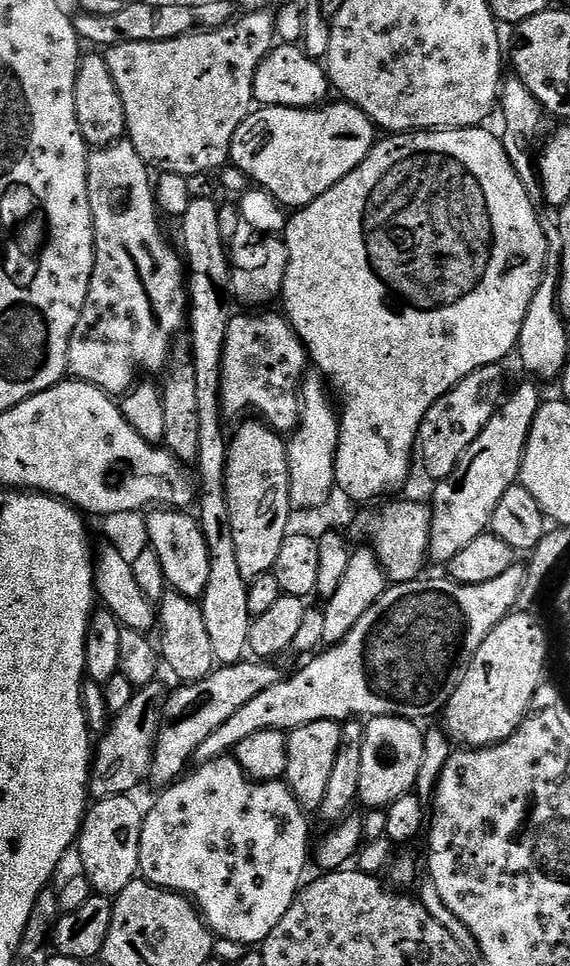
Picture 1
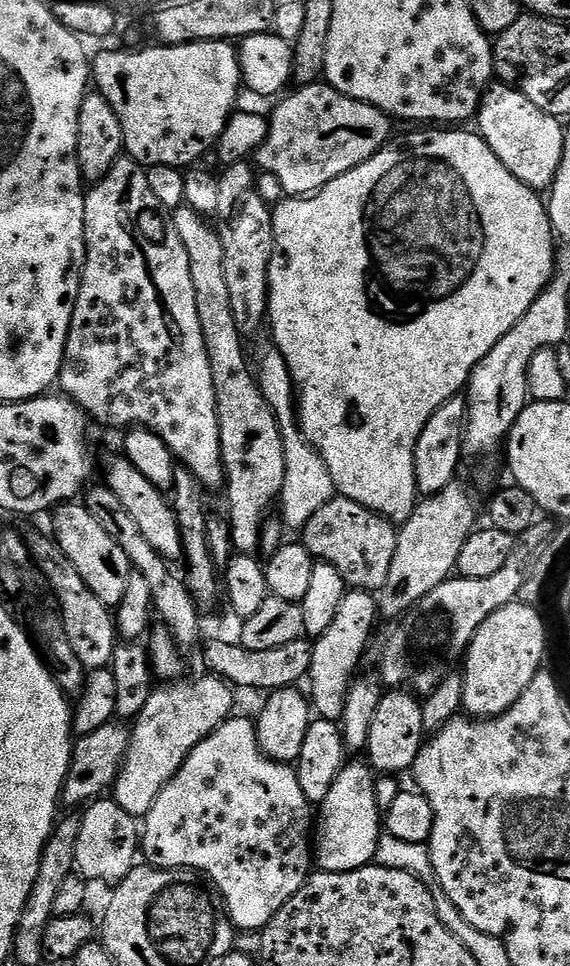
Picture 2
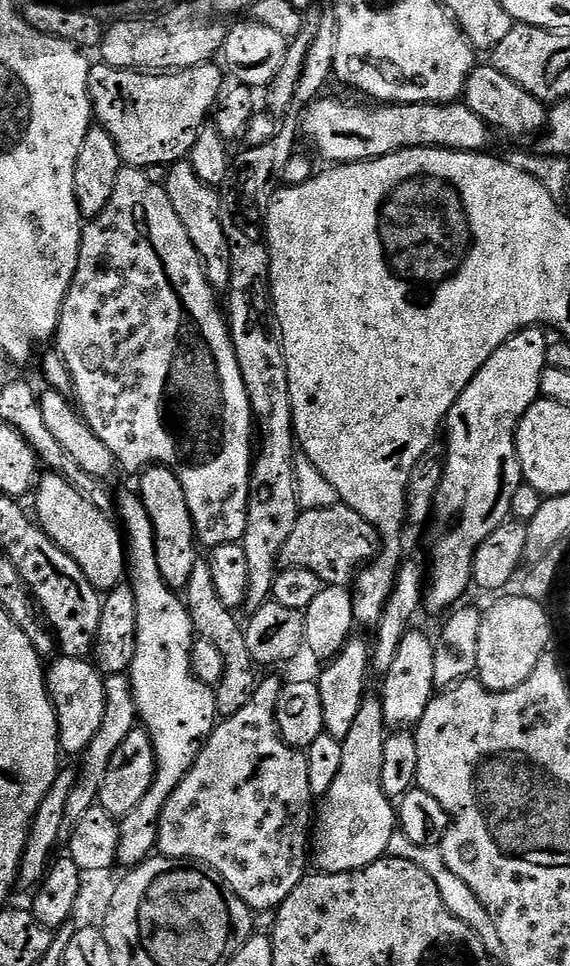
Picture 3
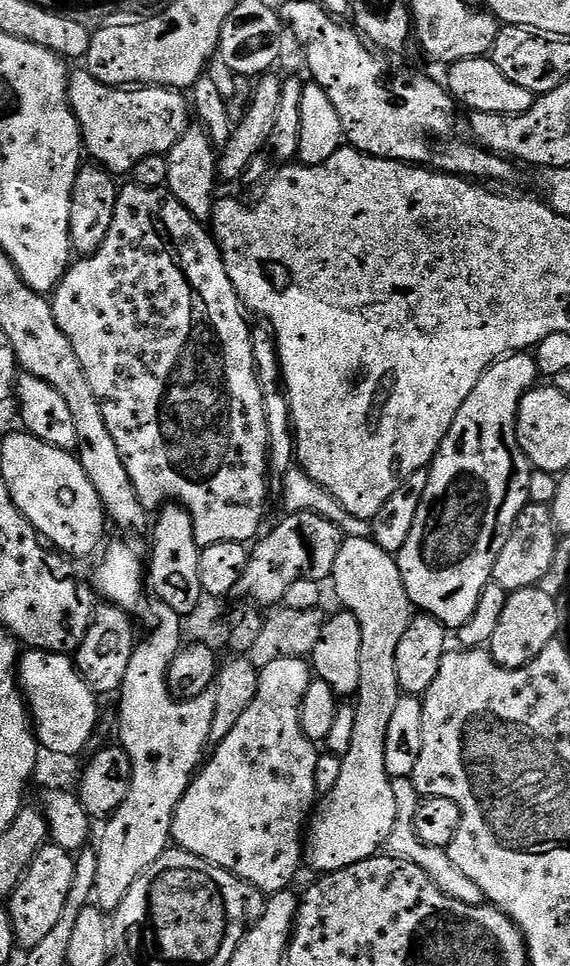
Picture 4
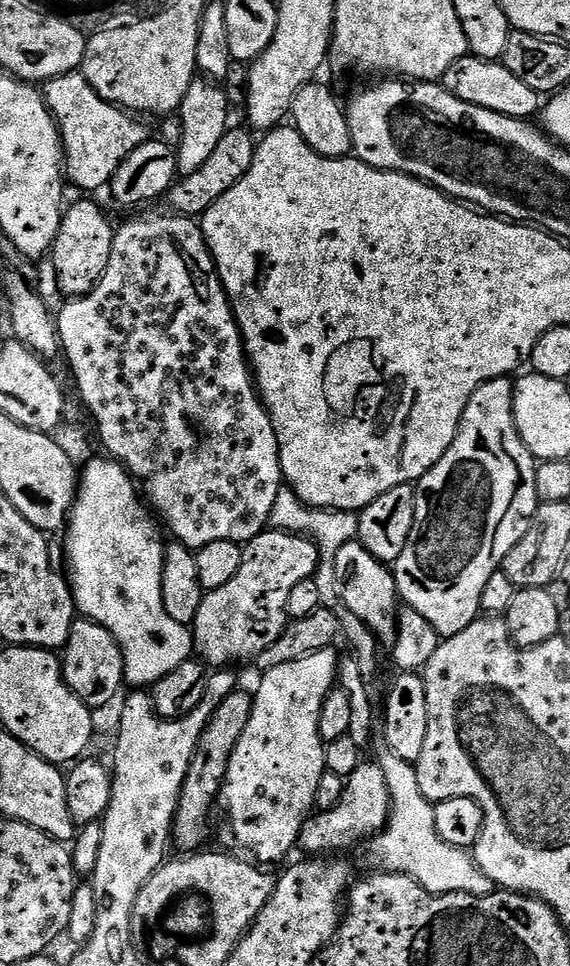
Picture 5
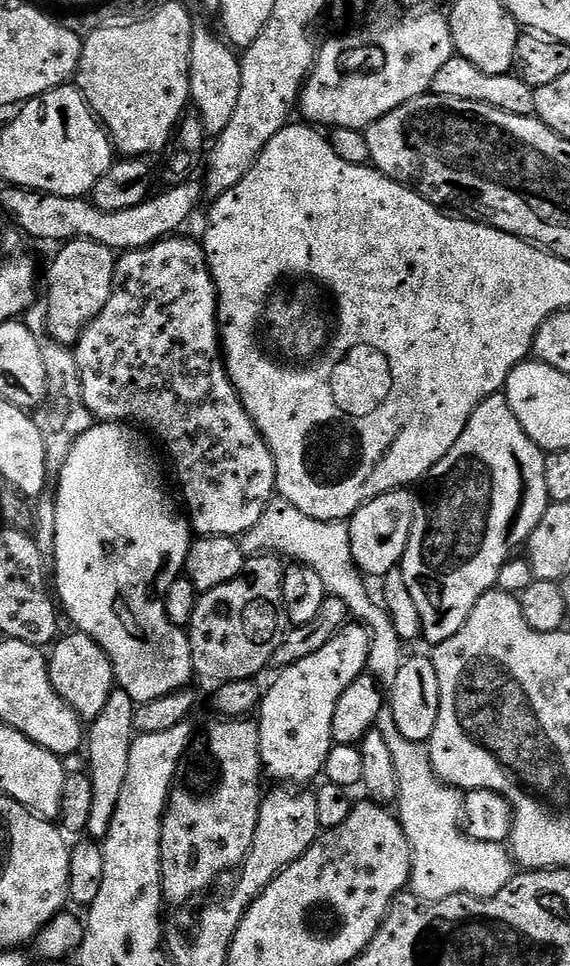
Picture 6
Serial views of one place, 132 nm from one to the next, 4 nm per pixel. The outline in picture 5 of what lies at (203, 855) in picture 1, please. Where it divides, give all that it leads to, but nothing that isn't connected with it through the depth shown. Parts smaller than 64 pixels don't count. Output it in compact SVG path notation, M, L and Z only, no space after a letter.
M335 647L323 648L306 658L298 658L298 662L286 662L263 673L259 677L260 685L254 688L250 722L246 722L246 730L242 738L238 738L238 746L234 746L234 754L230 754L230 766L220 785L218 804L228 815L228 828L232 831L233 842L241 848L239 851L249 852L244 854L261 865L272 866L268 864L287 858L288 851L297 847L304 821L316 808L318 782L322 782L326 771L326 745L318 730L318 718L326 694L330 694L338 684L336 672L340 668L341 657L336 656L336 651Z

